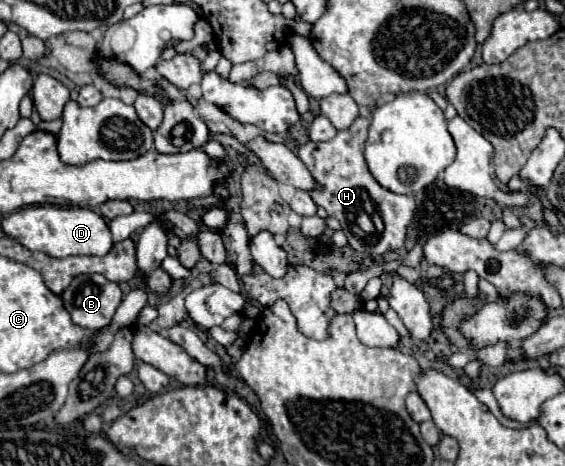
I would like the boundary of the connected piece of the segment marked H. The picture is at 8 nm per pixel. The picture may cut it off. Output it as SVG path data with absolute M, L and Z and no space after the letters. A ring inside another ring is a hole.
M357 117L349 129L339 131L331 141L303 143L297 147L295 155L305 163L315 183L319 183L319 189L309 191L311 199L315 201L315 205L323 207L329 215L333 215L341 223L341 229L349 245L357 253L397 251L399 247L403 247L407 239L407 225L411 223L415 213L415 199L411 195L391 195L391 191L381 187L375 181L375 177L369 173L365 157L363 157L367 129L369 129L369 119ZM359 217L371 219L375 229L373 231L363 229L357 223L361 221Z

